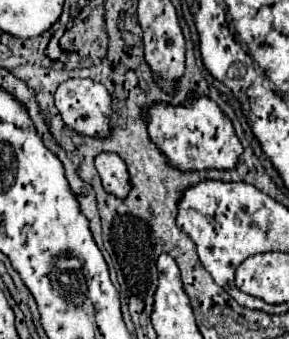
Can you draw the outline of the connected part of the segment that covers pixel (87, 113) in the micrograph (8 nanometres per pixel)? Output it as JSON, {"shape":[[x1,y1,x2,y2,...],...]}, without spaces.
{"shape":[[72,78,58,86,56,90,56,108,66,126,76,130,78,134,106,138,110,136,110,116,112,116,112,96,100,82]]}

